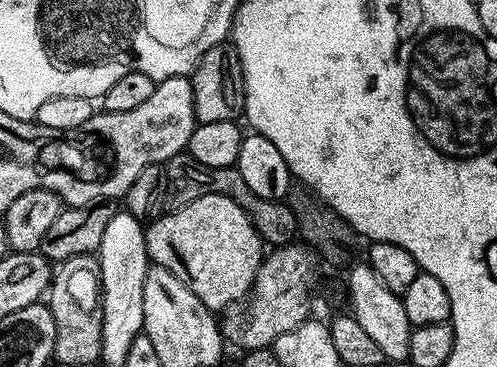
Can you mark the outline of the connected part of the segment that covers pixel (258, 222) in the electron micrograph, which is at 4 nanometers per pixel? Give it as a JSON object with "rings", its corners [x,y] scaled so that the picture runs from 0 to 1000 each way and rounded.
{"rings":[[[364,417],[340,433],[328,447],[330,469],[338,485],[338,515],[344,540],[356,556],[380,553],[408,531],[453,531],[463,537],[507,597],[511,624],[523,638],[533,665],[547,673],[573,673],[598,649],[596,594],[577,550],[559,542],[529,542],[511,526],[503,526],[503,504],[487,493],[487,471],[479,471],[473,455],[416,455],[406,450],[392,428],[376,417]]]}

